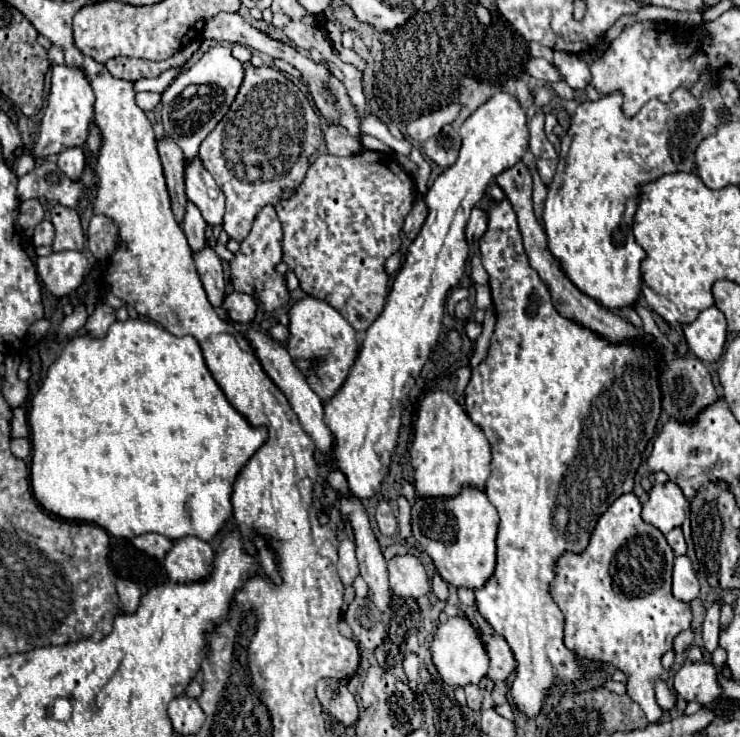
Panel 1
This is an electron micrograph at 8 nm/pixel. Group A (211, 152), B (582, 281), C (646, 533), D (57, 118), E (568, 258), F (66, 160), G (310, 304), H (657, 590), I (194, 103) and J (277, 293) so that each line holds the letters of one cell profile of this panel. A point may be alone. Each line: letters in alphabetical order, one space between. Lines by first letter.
A
B E
C H
D
F
G
I
J

